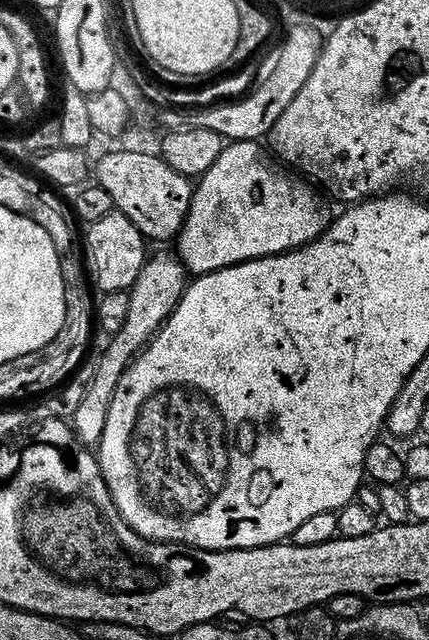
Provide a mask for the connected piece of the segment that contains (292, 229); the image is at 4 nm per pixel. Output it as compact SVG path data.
M231 142L223 150L212 169L201 176L190 213L177 240L181 262L187 272L195 276L211 275L213 271L223 271L225 267L235 267L237 263L248 263L252 259L267 259L269 255L285 255L286 252L301 248L319 238L322 223L318 220L318 203L310 196L306 187L293 183L286 175L273 171L265 163L261 142Z

